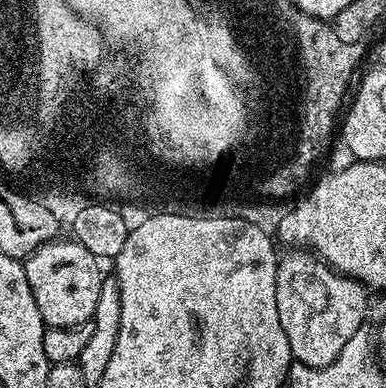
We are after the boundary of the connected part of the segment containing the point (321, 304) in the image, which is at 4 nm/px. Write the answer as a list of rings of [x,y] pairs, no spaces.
[[[296,248],[279,259],[276,267],[276,295],[278,296],[278,320],[282,320],[282,332],[286,332],[286,340],[290,340],[290,352],[295,361],[310,364],[314,368],[322,368],[330,364],[342,352],[342,348],[350,341],[350,336],[358,332],[364,325],[364,317],[368,314],[368,294],[363,282],[350,278],[347,274],[339,274],[326,262],[320,261],[315,254]]]

